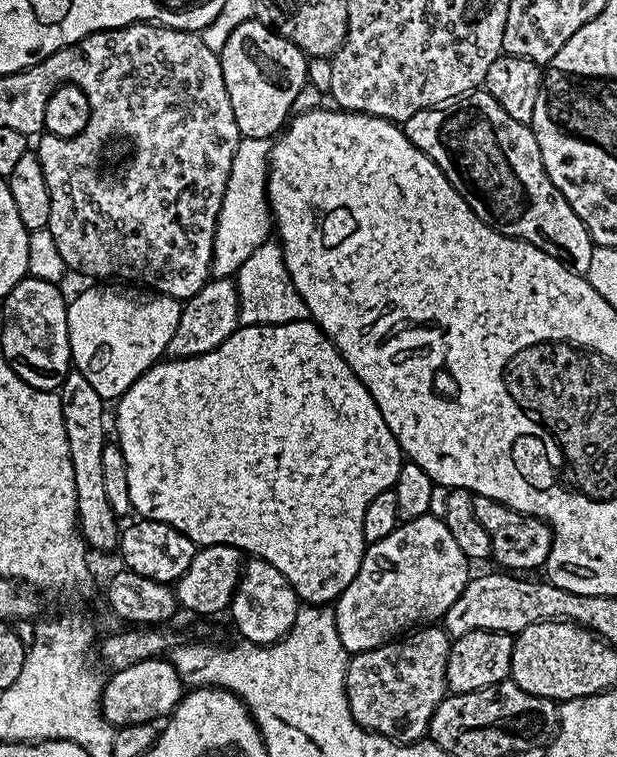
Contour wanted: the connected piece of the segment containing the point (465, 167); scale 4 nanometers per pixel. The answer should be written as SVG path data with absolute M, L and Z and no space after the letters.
M477 90L459 100L451 101L439 108L418 110L418 114L410 114L410 118L402 124L406 138L422 154L426 154L446 174L450 186L462 194L462 198L478 214L478 218L495 232L504 236L515 236L517 240L525 240L538 250L558 258L568 265L573 272L587 274L590 270L590 254L594 247L592 236L586 230L582 218L574 214L570 202L566 202L559 190L550 182L546 174L546 166L542 166L542 150L538 150L536 135L531 127L506 114L498 102L486 91Z

